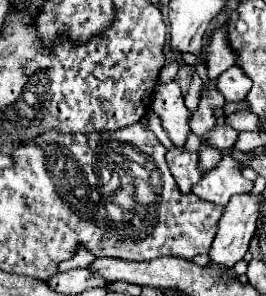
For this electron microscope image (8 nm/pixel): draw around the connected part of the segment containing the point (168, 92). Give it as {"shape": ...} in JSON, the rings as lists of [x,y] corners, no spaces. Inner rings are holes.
{"shape":[[[170,82],[170,84],[156,88],[150,108],[162,120],[162,128],[168,132],[168,138],[176,146],[182,146],[190,132],[190,128],[188,128],[190,110],[184,106],[184,98],[180,94],[178,84]]]}

